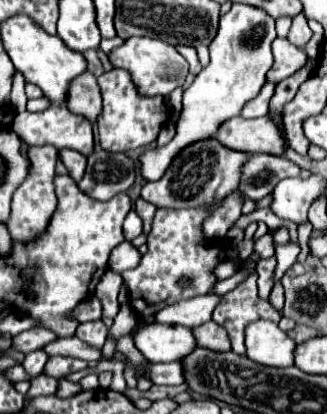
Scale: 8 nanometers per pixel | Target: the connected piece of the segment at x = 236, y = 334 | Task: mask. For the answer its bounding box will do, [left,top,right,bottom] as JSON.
[213,276,281,356]

